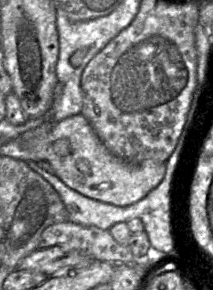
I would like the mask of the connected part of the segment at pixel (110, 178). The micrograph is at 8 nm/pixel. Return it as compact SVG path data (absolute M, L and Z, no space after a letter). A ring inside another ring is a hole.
M82 113L55 123L45 137L27 140L23 148L42 152L42 160L52 165L56 176L69 188L88 198L119 207L132 205L144 198L160 184L166 170L164 162L130 164L116 157L105 147Z

